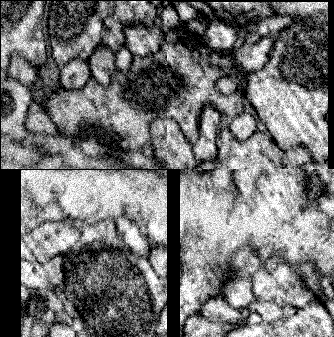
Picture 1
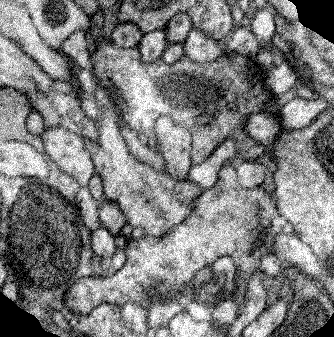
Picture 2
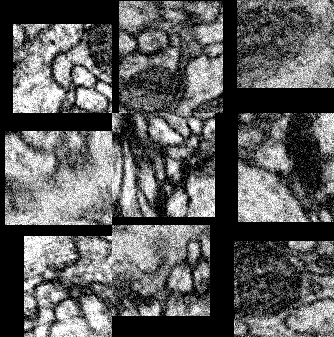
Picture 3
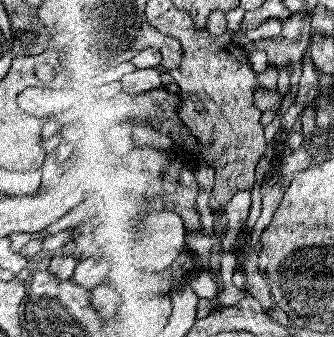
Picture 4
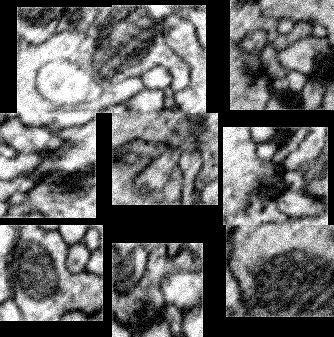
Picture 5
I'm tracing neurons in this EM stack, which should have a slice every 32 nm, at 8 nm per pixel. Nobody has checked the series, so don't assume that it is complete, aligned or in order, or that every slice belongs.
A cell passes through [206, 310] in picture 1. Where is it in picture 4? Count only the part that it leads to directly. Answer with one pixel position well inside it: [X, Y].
[216, 25]

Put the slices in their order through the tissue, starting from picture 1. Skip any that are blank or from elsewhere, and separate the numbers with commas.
1, 2, 5, 3, 4

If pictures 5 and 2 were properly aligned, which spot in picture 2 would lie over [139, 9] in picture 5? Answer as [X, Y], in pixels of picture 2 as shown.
[48, 281]

